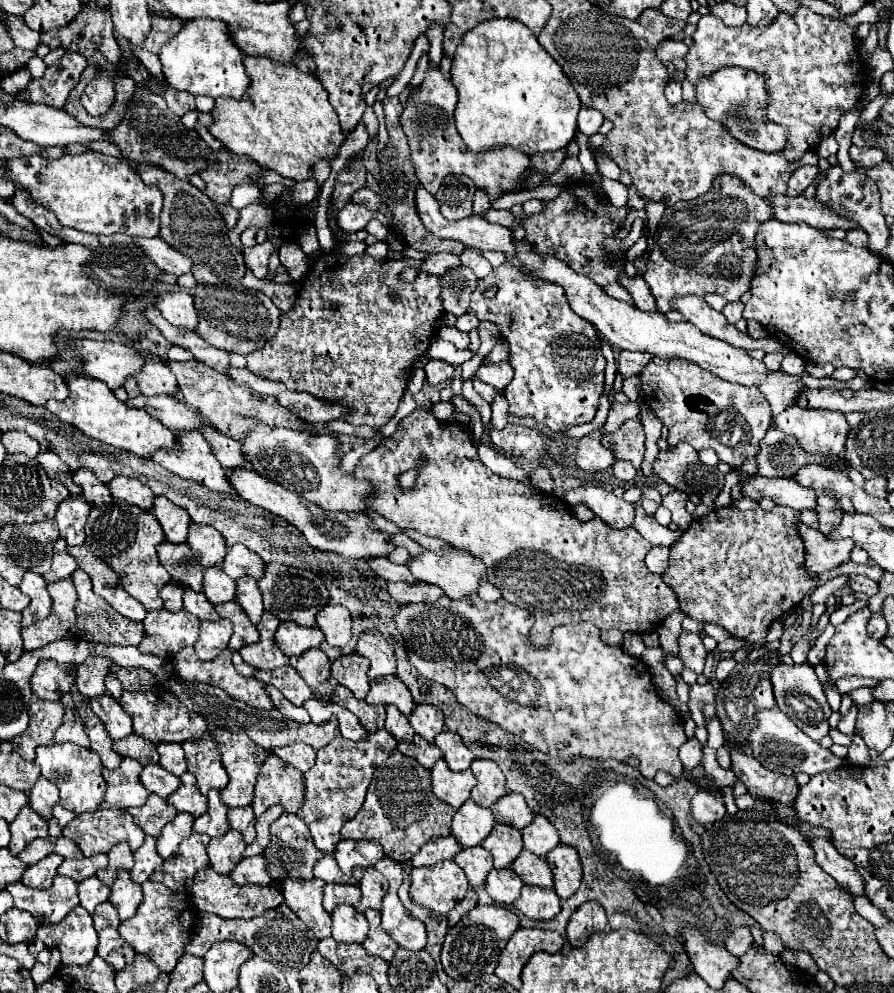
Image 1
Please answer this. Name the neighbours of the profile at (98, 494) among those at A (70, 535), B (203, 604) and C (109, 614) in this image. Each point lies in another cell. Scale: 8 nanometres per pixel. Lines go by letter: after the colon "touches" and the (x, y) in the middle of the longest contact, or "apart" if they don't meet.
A: touches (85, 500)
B: apart
C: apart

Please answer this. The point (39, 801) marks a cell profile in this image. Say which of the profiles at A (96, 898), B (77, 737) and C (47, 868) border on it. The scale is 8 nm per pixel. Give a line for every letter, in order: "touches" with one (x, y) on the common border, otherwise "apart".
A: apart
B: apart
C: apart

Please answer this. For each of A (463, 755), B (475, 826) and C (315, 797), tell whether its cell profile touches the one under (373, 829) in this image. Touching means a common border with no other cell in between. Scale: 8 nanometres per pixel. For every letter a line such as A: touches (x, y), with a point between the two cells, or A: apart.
A: apart
B: touches (451, 821)
C: touches (365, 793)

